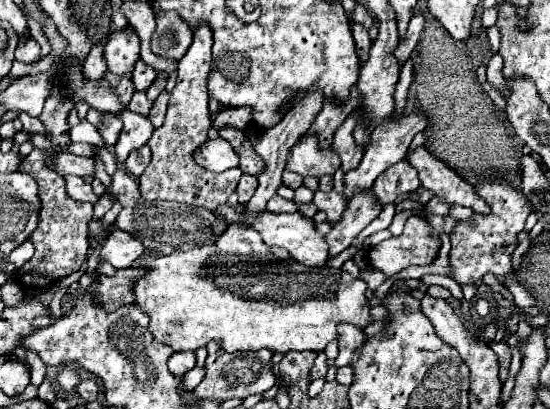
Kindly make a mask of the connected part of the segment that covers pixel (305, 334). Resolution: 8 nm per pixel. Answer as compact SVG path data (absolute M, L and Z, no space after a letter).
M230 225L218 239L214 245L204 245L204 247L194 247L194 249L188 249L188 251L172 251L170 255L164 255L160 251L154 251L154 253L146 253L140 261L140 267L142 269L150 269L146 275L142 275L136 283L134 283L134 305L138 305L148 317L150 317L150 325L148 329L152 331L152 335L164 343L164 345L170 345L174 351L196 351L198 347L204 347L208 345L212 339L218 341L228 353L232 351L252 351L252 349L272 349L276 353L288 353L288 351L324 351L324 347L338 339L338 333L336 333L336 325L338 323L352 323L352 325L358 325L358 327L366 327L370 325L370 307L366 305L366 283L362 279L354 279L350 273L342 271L342 269L332 269L332 267L308 267L308 265L302 265L302 263L296 263L296 261L288 261L288 269L274 269L272 265L276 263L272 251L268 249L268 245L264 245L262 237L254 231L254 229L248 229L246 225Z

